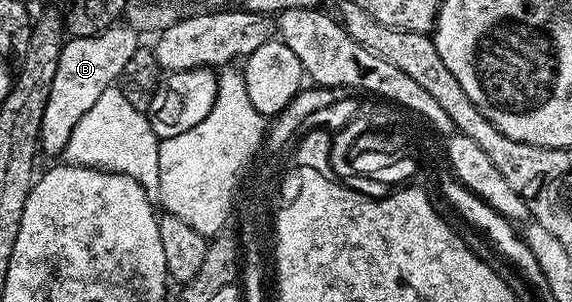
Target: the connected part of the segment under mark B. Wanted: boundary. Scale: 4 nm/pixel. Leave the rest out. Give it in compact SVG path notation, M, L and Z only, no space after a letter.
M130 26L119 27L109 27L95 36L72 36L64 43L61 62L57 62L57 75L53 77L53 90L49 90L49 102L45 102L45 114L41 118L39 148L42 151L62 153L66 149L69 134L73 134L73 126L77 126L77 122L85 118L85 114L89 114L93 102L101 98L104 90L118 81L121 70L125 70L129 58L133 58L133 54L141 46L140 33Z

